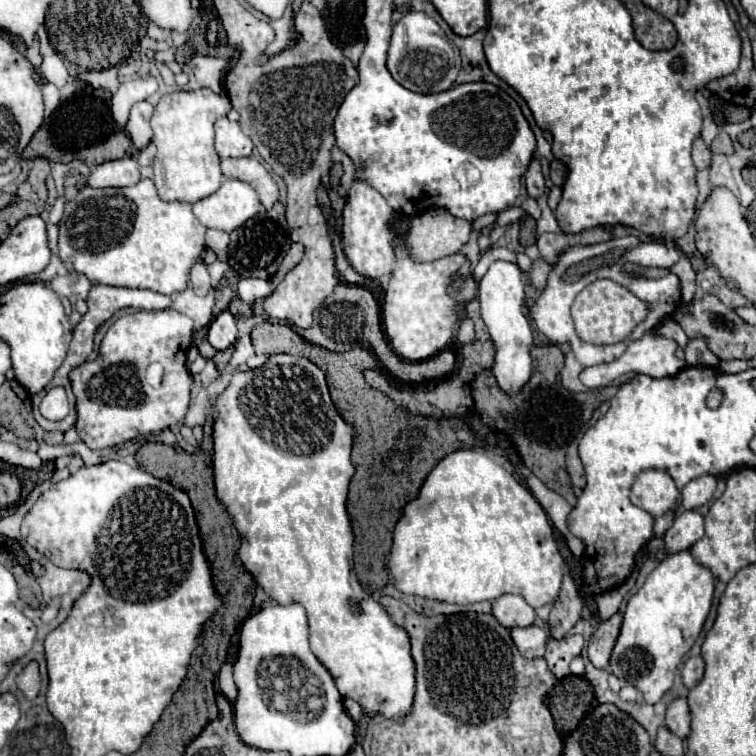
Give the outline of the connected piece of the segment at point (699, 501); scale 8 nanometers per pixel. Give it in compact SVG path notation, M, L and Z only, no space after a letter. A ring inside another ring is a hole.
M700 475L692 479L684 489L682 489L682 507L684 509L694 509L712 499L716 491L716 477L714 475Z

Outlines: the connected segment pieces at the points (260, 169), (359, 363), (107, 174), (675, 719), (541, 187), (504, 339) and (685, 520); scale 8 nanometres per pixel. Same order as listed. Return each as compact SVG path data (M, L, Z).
M254 157L222 159L222 173L224 173L224 181L236 179L236 181L244 181L244 183L252 185L256 189L256 193L260 195L260 203L266 209L272 209L274 201L278 201L278 187L274 183L274 179L264 169L264 165L258 163Z
M262 321L252 329L252 345L256 353L264 355L290 353L296 357L306 357L326 373L332 401L342 413L344 421L350 423L356 433L352 449L352 463L356 467L356 473L352 477L348 493L348 515L356 537L354 571L368 593L382 589L390 581L386 555L392 547L392 531L402 515L404 505L418 495L424 479L446 453L472 447L474 435L470 427L458 417L432 419L414 415L408 409L404 411L400 405L394 405L394 401L384 393L376 393L362 377L364 369L376 367L376 357L366 353L362 347L346 353L334 353L320 345L304 341L288 325L274 325L268 321Z
M122 157L122 159L96 165L86 185L90 187L128 187L128 185L136 185L138 181L140 181L138 161L134 161L132 157Z
M678 697L668 705L666 725L670 725L670 729L674 729L674 733L678 733L678 737L682 737L682 739L688 737L688 733L690 733L690 707L688 707L686 697Z
M534 159L530 163L530 169L526 171L526 191L532 199L538 199L544 195L546 191L546 185L544 185L544 177L542 177L542 171L540 171L540 163Z
M496 261L490 265L488 273L482 277L478 285L478 301L482 307L482 319L488 327L488 333L496 345L492 373L498 381L498 387L516 397L522 393L522 387L530 381L532 375L532 349L534 349L534 335L530 327L530 319L522 313L524 311L524 285L520 281L520 269L514 263Z
M680 511L674 525L664 533L666 553L678 553L690 549L704 535L704 519L696 511Z

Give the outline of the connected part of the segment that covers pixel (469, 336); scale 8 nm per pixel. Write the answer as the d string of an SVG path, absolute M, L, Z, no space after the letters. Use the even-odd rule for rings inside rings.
M464 317L464 319L462 319L456 339L458 339L460 343L470 343L470 341L474 339L474 325L472 325L472 321L470 321L468 317Z

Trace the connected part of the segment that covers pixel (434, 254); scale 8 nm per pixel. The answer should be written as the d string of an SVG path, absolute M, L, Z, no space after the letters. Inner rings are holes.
M442 207L426 209L412 217L408 249L416 261L434 261L458 253L472 235L472 221L452 217Z

